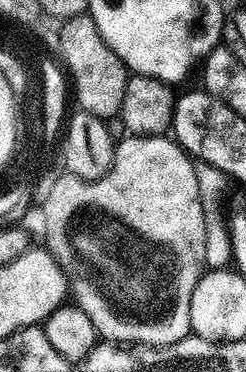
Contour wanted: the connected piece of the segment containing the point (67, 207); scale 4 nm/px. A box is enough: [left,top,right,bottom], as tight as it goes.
[42,134,207,348]

